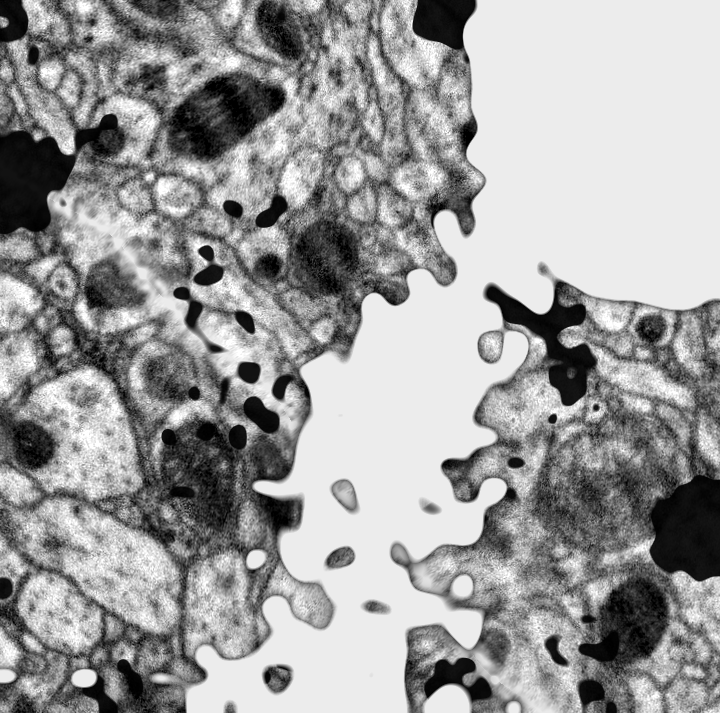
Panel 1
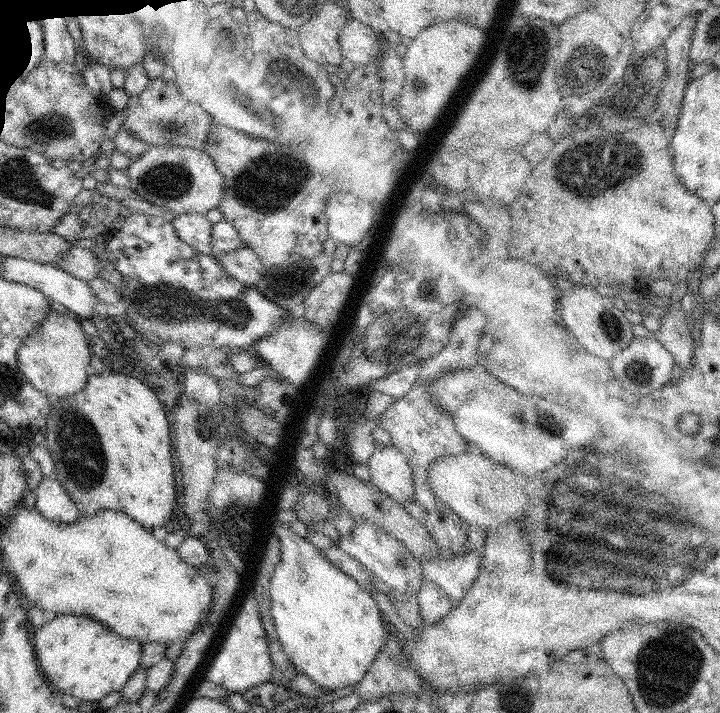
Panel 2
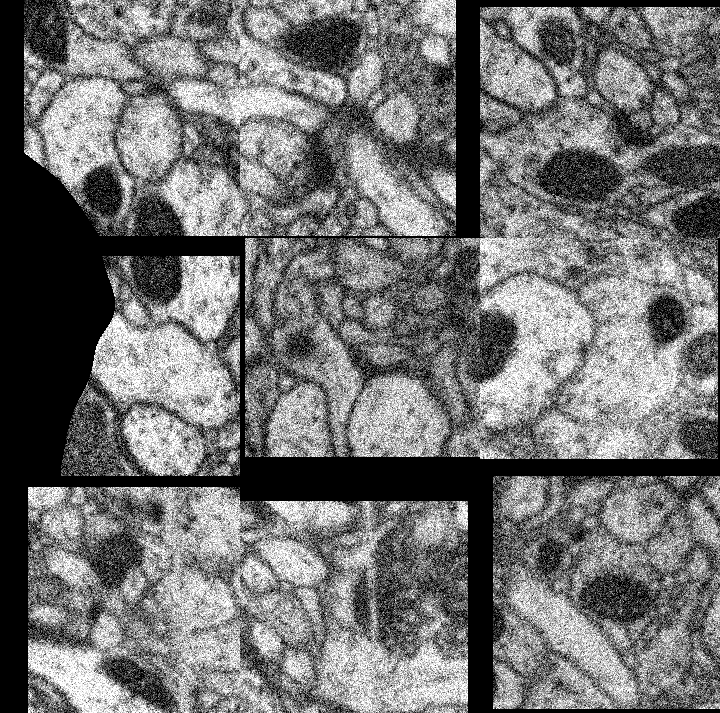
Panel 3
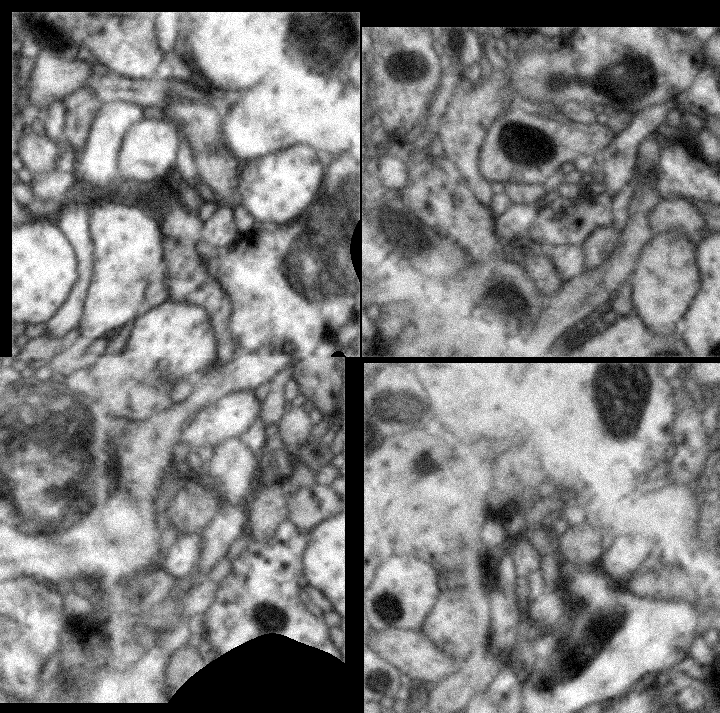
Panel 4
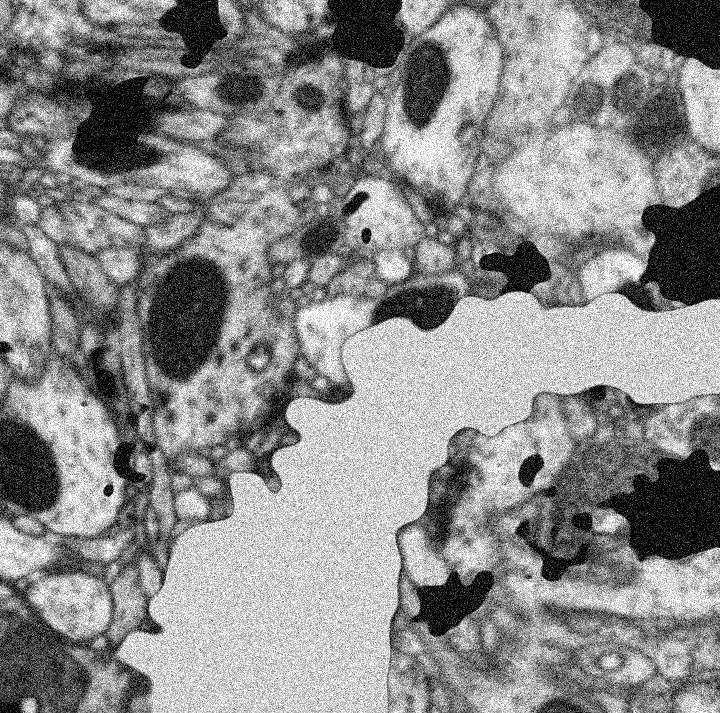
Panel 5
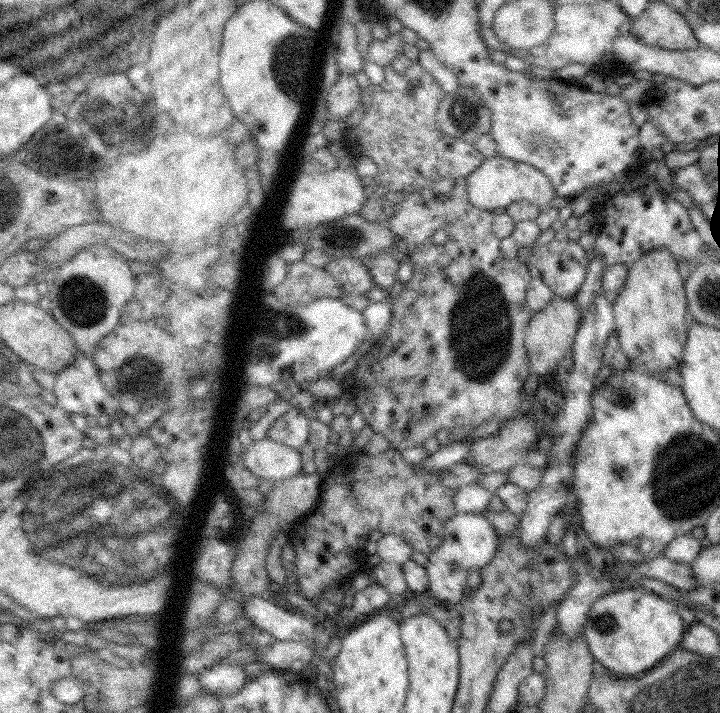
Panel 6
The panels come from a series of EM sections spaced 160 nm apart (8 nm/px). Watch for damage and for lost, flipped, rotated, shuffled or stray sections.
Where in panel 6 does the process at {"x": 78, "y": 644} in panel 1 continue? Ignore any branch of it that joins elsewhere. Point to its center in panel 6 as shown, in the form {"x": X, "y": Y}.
{"x": 631, "y": 630}

